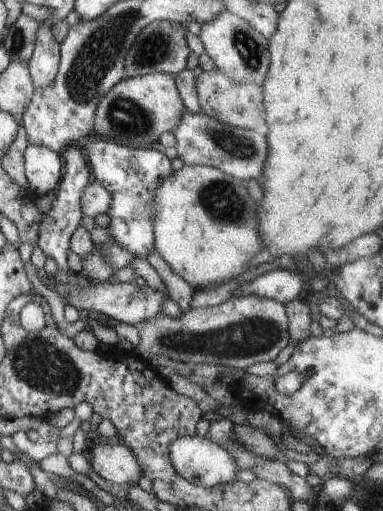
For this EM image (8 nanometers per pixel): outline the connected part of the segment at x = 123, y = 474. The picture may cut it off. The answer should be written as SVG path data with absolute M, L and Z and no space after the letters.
M97 444L87 451L92 466L92 472L98 481L103 483L123 485L129 481L137 482L140 479L142 470L135 455L125 444Z

